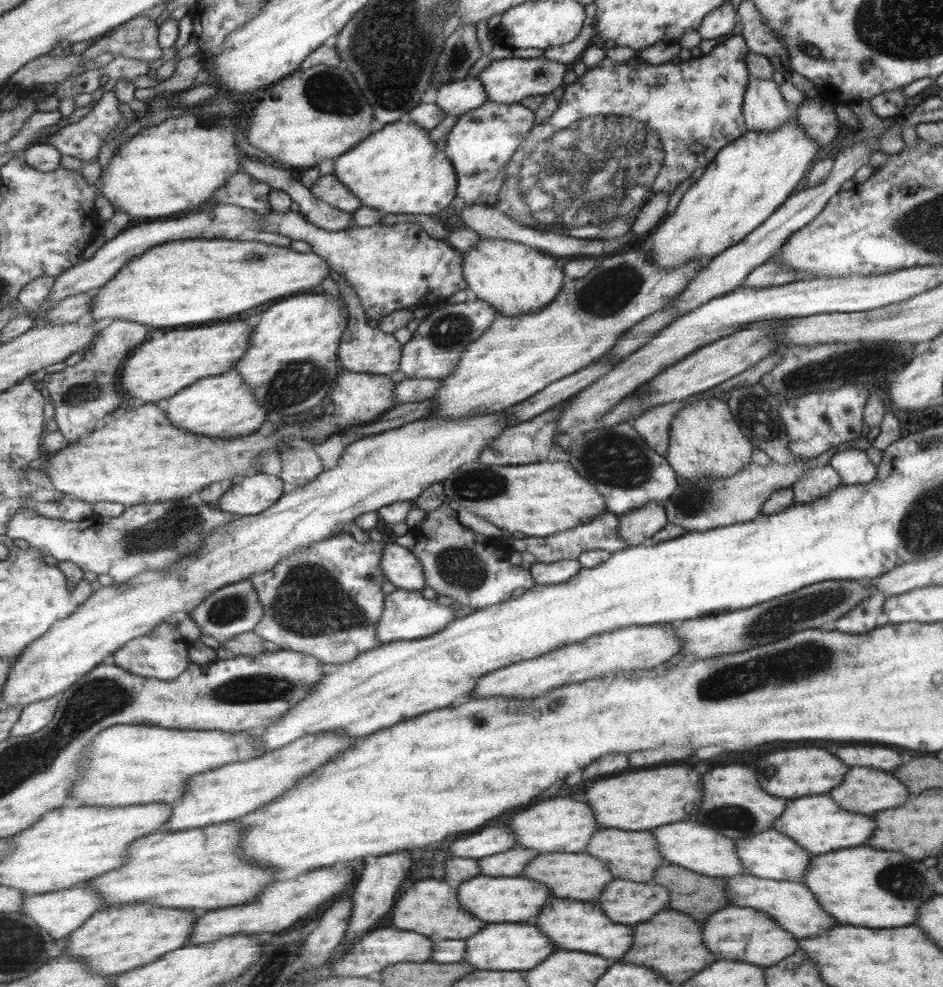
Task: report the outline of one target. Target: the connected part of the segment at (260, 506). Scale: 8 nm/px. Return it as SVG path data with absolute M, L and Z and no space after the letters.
M252 474L237 481L218 506L229 514L241 517L260 515L284 499L288 489L281 476Z

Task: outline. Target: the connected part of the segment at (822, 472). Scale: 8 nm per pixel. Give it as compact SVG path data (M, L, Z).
M832 465L808 468L792 486L795 503L810 503L830 495L842 485L838 471Z

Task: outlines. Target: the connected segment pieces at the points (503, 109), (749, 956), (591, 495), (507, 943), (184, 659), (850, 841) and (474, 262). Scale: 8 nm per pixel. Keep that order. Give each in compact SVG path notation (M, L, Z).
M488 101L460 116L448 135L449 146L446 148L460 175L459 200L467 204L491 205L500 201L500 191L508 179L508 165L534 130L536 120L537 111L528 108L524 102L502 104Z
M729 905L717 910L710 915L710 920L704 924L704 944L708 946L710 952L714 952L718 958L724 960L742 960L742 962L750 962L756 966L772 966L778 964L782 958L790 956L796 952L798 944L794 940L792 934L784 932L778 928L776 922L772 922L772 918L764 916L764 912L756 912L748 906Z
M478 457L476 461L464 465L460 468L459 471L456 471L450 477L443 486L447 490L448 494L448 504L452 506L457 511L460 511L462 508L466 508L468 511L475 513L479 517L484 519L484 516L488 516L486 520L490 520L490 522L494 522L496 526L500 526L500 528L506 528L506 530L510 530L510 532L524 532L525 535L534 536L534 537L548 537L559 532L564 532L566 530L570 530L572 528L579 527L580 525L587 524L590 520L596 519L600 514L603 514L607 511L607 500L604 498L601 489L596 489L594 485L591 484L591 481L587 479L583 475L583 473L578 472L570 462L562 462L562 460L558 460L558 458L562 457L555 457L548 461L536 462L534 464L521 464L516 466L502 466L502 465L491 465L486 464L482 461L482 457Z
M488 924L482 932L468 939L466 960L480 970L492 971L532 971L540 966L552 952L556 944L551 936L546 936L538 926L532 924Z
M164 623L154 629L149 635L131 640L114 657L118 665L137 675L172 681L179 679L192 667L192 663L194 663L191 654L192 644L192 640L180 634L177 625Z
M828 794L804 796L798 800L790 800L782 816L774 821L774 829L794 842L798 842L806 852L812 854L824 854L830 850L850 848L850 846L862 846L872 836L876 824L868 816L844 812Z
M482 238L482 242L465 252L464 257L464 271L472 296L490 302L505 316L534 314L548 308L565 290L569 280L560 258L514 240Z

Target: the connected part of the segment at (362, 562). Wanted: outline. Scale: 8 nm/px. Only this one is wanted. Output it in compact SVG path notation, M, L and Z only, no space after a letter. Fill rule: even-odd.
M343 532L309 548L300 548L272 571L252 576L251 579L260 592L260 602L266 608L263 622L255 631L282 649L304 652L320 658L328 673L358 659L364 652L382 646L382 639L378 639L378 628L386 612L389 595L384 592L388 575L382 567L382 561L388 546L384 541L362 543L350 532Z

